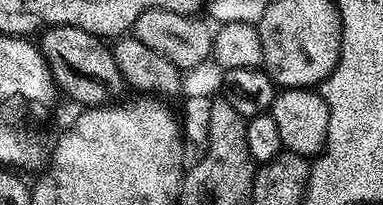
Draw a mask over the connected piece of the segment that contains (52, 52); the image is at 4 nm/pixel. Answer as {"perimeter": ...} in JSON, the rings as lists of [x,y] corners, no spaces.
{"perimeter":[[[50,26],[39,35],[38,45],[48,61],[57,87],[63,93],[65,90],[74,101],[81,102],[81,107],[107,106],[113,101],[112,94],[126,90],[124,77],[122,72],[118,72],[109,43],[96,34],[77,26]]]}

